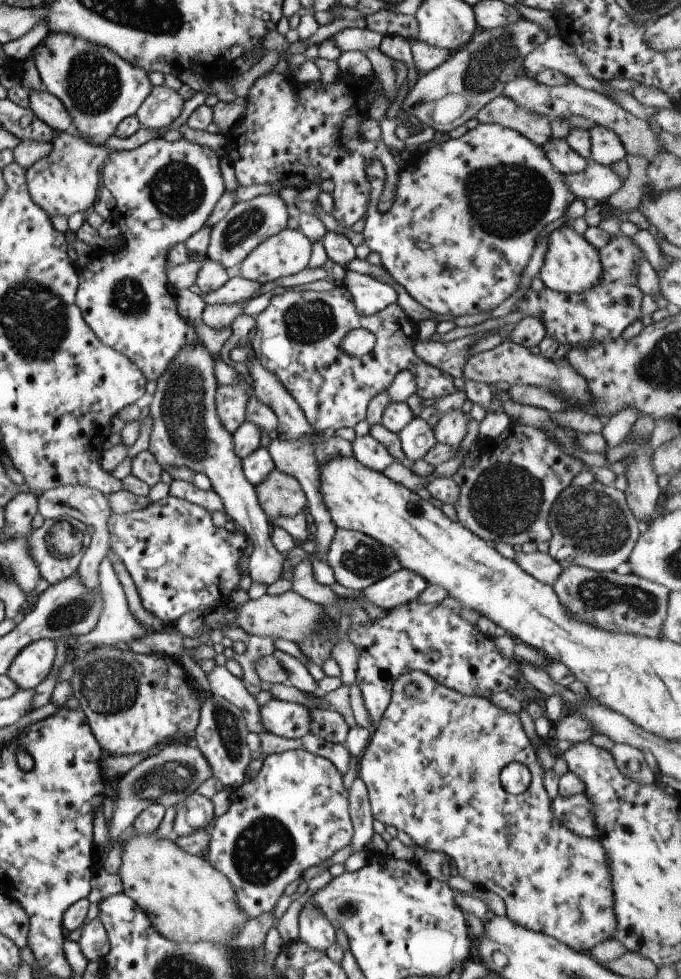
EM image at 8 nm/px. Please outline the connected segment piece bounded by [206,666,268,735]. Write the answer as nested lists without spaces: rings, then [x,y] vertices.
[[[216,666],[206,674],[210,692],[222,696],[234,704],[241,712],[249,733],[262,734],[268,732],[260,717],[260,707],[255,696],[245,688],[240,677],[233,676],[224,666]]]

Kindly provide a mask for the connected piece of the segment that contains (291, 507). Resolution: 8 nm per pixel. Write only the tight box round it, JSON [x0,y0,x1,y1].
[257,469,307,520]

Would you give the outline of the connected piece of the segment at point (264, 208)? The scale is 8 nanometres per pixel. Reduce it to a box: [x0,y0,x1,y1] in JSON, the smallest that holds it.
[207,196,289,268]

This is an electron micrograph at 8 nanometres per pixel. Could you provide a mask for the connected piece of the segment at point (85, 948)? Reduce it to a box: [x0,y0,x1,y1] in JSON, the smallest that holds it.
[78,918,110,963]

